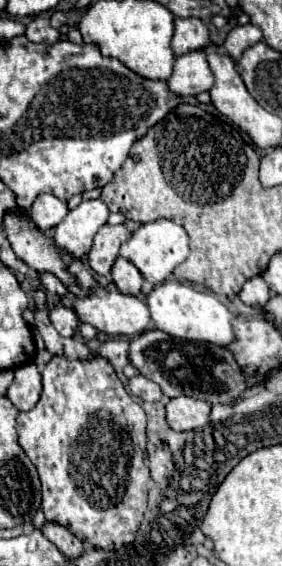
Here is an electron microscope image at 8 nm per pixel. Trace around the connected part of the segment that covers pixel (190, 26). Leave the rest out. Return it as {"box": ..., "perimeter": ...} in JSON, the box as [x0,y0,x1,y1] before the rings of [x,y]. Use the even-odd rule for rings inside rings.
{"box":[172,17,210,55],"perimeter":[[[188,17],[188,19],[174,19],[174,37],[172,37],[172,51],[174,55],[186,55],[192,53],[204,45],[210,43],[208,29],[200,19]]]}

